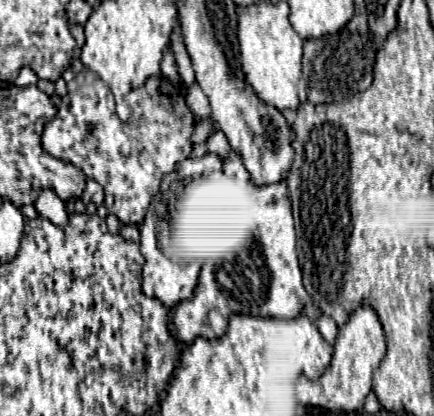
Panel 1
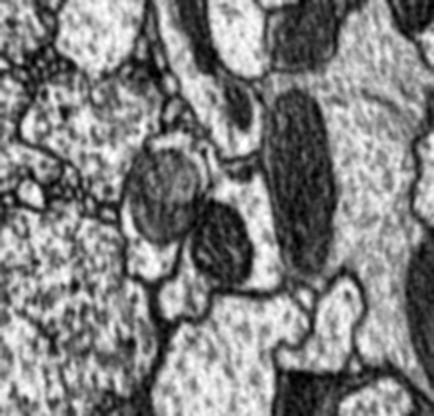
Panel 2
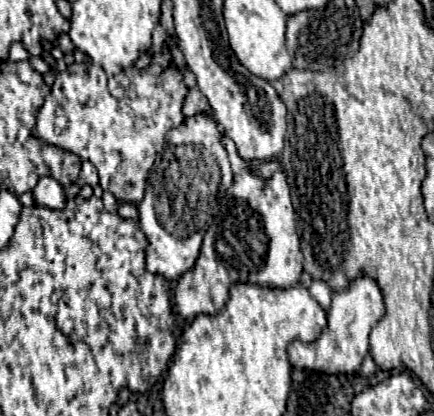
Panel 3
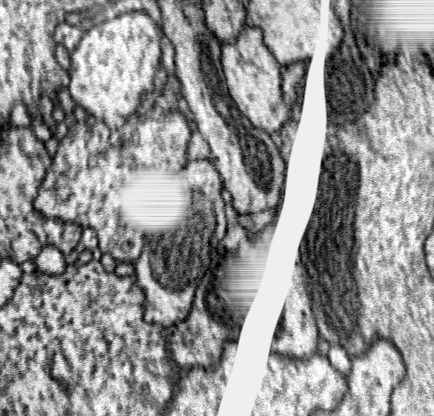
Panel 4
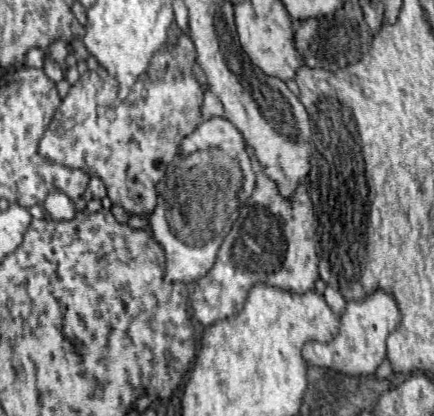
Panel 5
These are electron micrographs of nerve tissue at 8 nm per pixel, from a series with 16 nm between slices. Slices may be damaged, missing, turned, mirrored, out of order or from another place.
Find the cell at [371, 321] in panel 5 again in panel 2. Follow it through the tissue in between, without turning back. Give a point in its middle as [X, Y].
[338, 311]

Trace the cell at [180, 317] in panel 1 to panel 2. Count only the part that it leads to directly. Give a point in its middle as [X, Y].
[234, 248]

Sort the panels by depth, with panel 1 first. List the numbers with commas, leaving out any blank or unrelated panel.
1, 2, 3, 4, 5

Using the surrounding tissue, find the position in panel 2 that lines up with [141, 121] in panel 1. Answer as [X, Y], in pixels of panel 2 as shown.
[113, 105]

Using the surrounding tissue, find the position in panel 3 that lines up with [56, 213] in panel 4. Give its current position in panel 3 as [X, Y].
[53, 142]

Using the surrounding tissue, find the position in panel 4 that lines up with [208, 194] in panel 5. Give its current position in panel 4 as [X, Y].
[186, 238]

